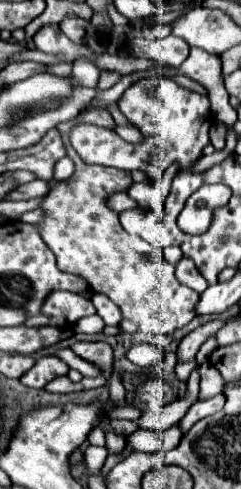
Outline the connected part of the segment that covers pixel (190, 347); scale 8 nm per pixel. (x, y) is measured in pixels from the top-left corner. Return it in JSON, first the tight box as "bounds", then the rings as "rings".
{"bounds":[177,320,225,362],"rings":[[[215,320],[215,322],[209,322],[209,324],[205,324],[205,326],[193,330],[191,334],[187,334],[187,336],[181,340],[179,350],[177,350],[179,360],[181,360],[181,362],[193,360],[195,354],[197,354],[197,350],[201,348],[201,344],[203,344],[209,336],[213,336],[213,334],[221,328],[221,324],[225,324],[225,322],[223,322],[223,320]]]}

